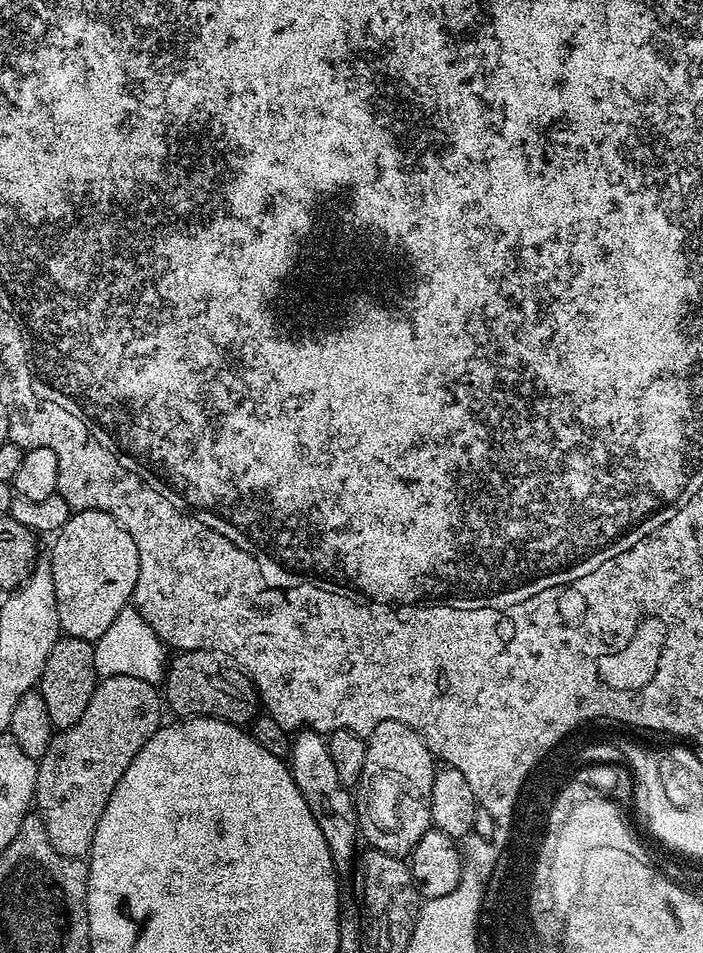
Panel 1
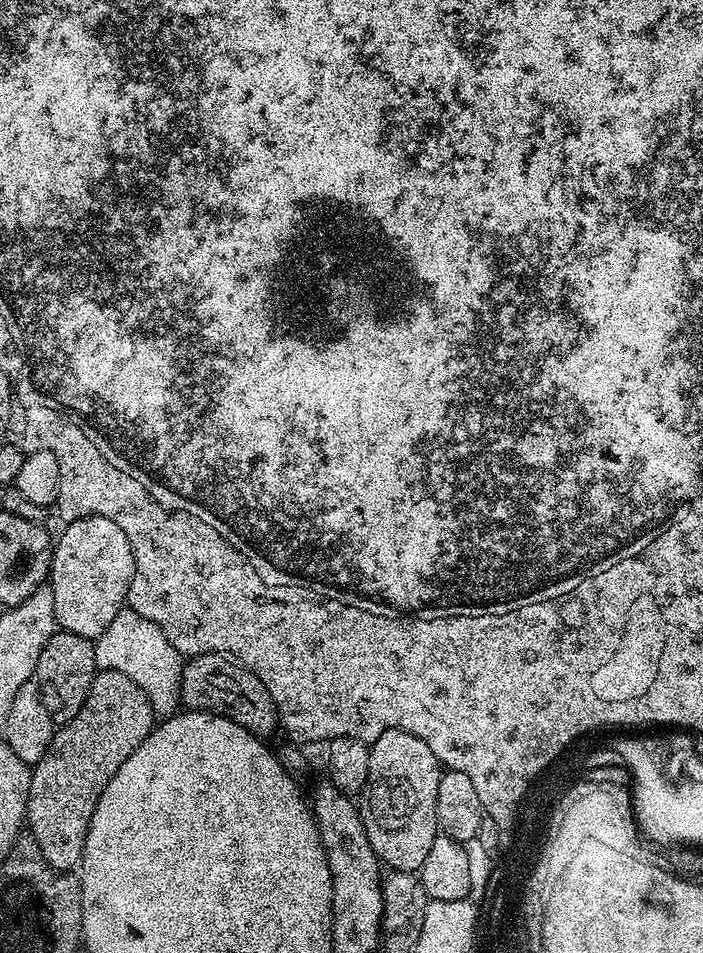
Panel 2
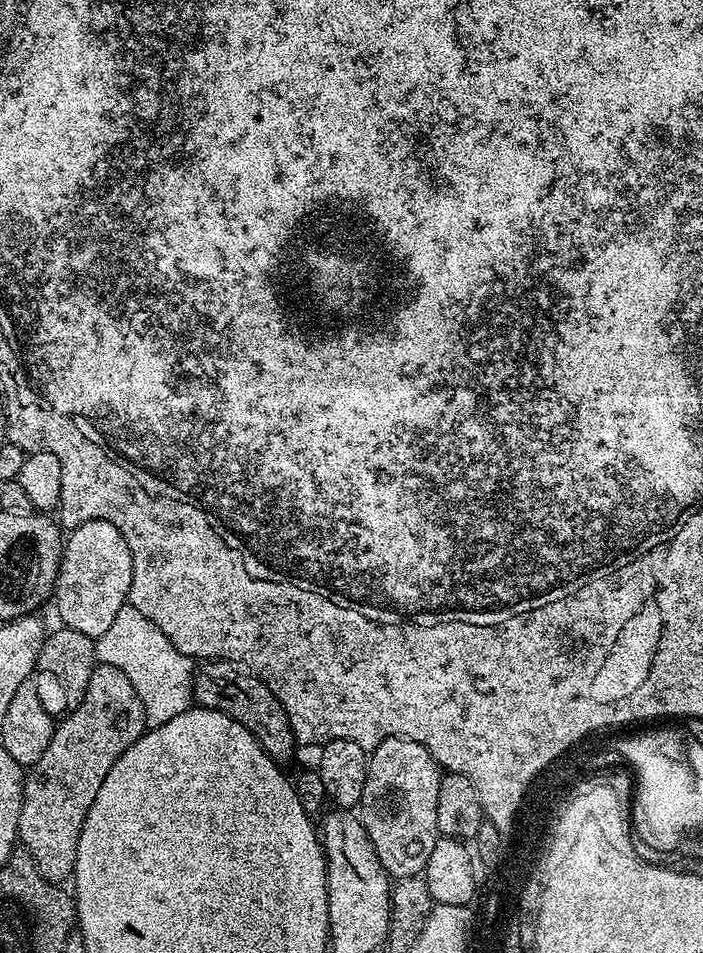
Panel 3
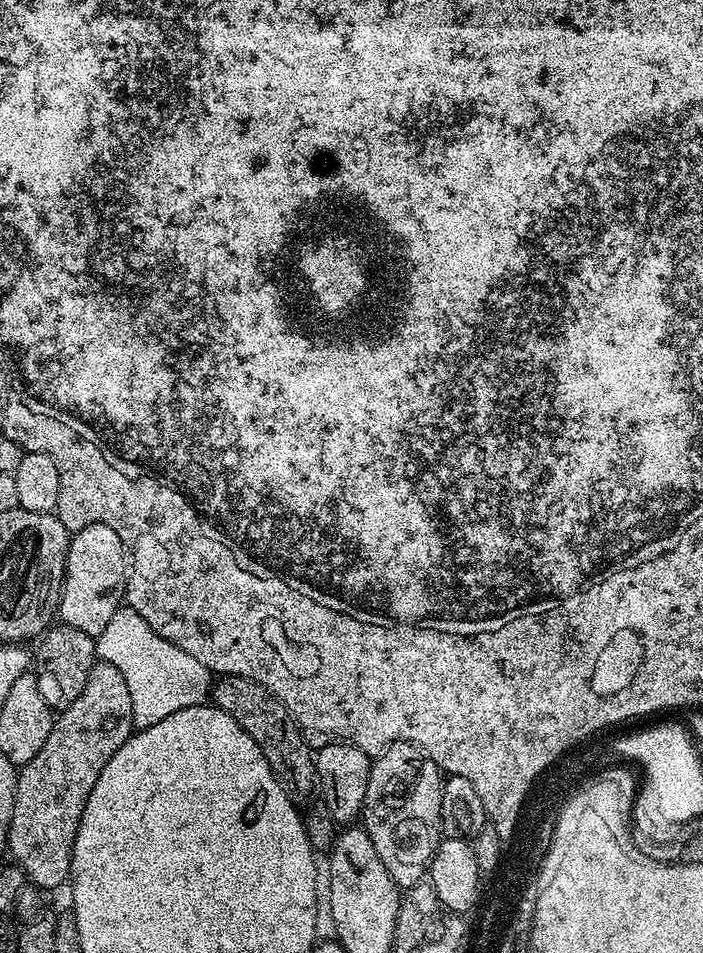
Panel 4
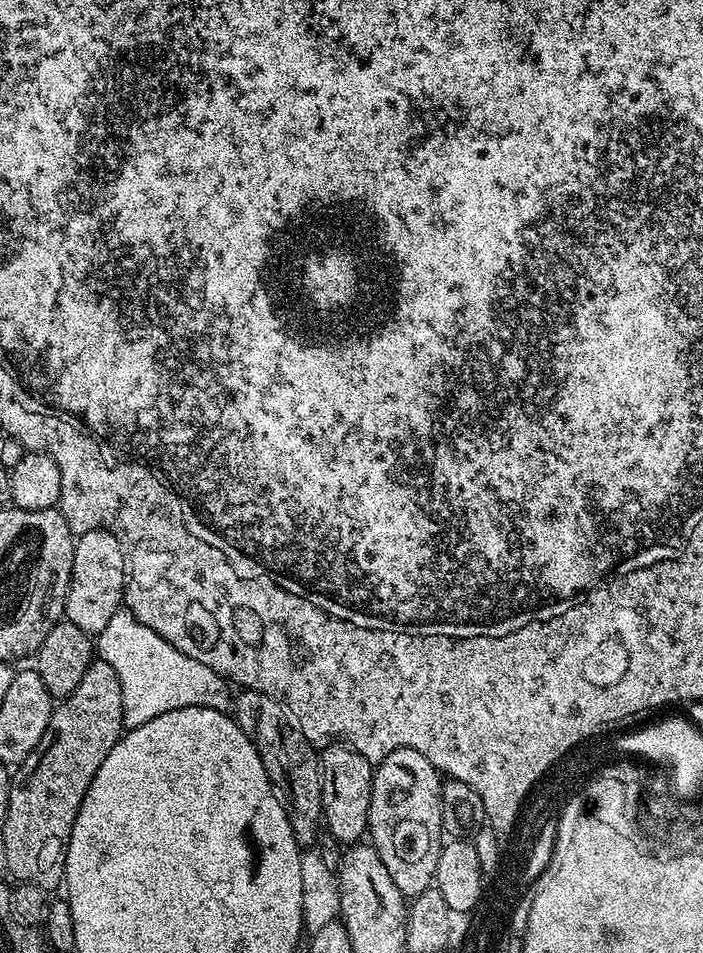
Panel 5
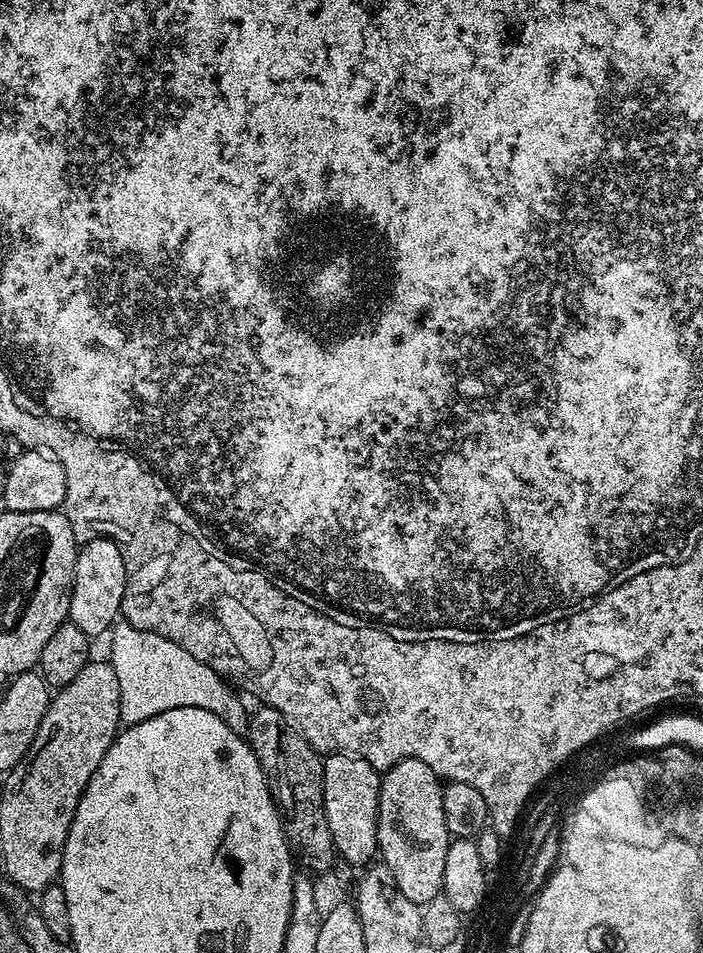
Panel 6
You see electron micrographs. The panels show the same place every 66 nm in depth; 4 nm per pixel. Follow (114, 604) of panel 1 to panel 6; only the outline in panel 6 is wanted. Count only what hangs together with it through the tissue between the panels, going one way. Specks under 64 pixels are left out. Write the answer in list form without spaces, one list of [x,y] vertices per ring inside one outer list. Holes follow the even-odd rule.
[[[98,536],[89,541],[89,544],[81,543],[76,554],[68,620],[88,637],[96,638],[104,631],[105,635],[121,615],[120,607],[126,591],[126,562],[124,552],[115,540]]]

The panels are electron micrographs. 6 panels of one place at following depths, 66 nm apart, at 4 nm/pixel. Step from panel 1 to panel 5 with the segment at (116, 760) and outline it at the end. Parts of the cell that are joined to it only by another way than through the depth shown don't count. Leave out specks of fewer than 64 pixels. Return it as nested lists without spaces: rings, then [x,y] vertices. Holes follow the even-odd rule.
[[[93,659],[82,682],[78,682],[75,690],[53,707],[50,726],[46,726],[42,742],[38,742],[38,746],[30,750],[22,763],[15,765],[10,776],[10,802],[6,818],[2,822],[4,860],[8,863],[9,870],[17,876],[15,879],[19,883],[27,884],[36,890],[59,889],[63,885],[66,850],[70,842],[70,830],[74,830],[74,818],[78,818],[82,798],[86,798],[86,790],[90,790],[90,782],[94,782],[98,766],[106,762],[106,754],[110,754],[124,731],[122,686],[118,682],[118,674],[114,674],[114,666],[110,666],[105,660]]]

